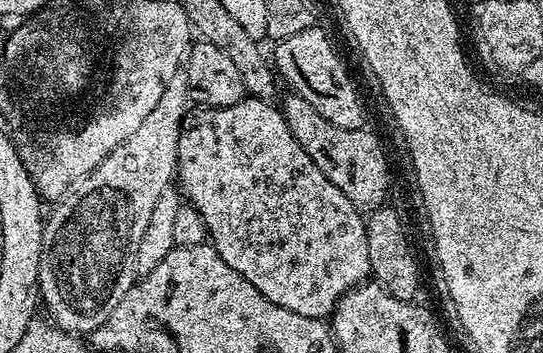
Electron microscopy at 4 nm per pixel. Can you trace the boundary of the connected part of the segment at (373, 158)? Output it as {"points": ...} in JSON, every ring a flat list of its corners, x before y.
{"points":[[289,95,285,105,285,122,287,127,291,127,291,135,295,135,299,147,307,151,307,155,310,155,319,171,322,171,327,179,331,179,331,183,335,183,335,187,339,187,339,191,343,191,347,199,351,199,354,207,361,210,362,214,368,215,384,206,391,182,385,177,371,177,375,167,381,165,381,151,375,143,377,133,367,127,364,129,337,127,323,119,311,103,296,95]]}

